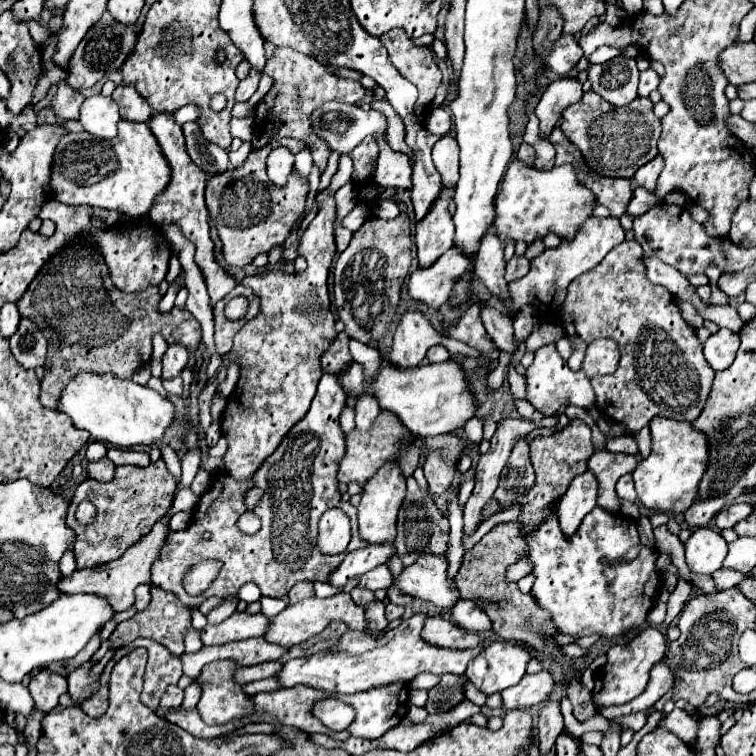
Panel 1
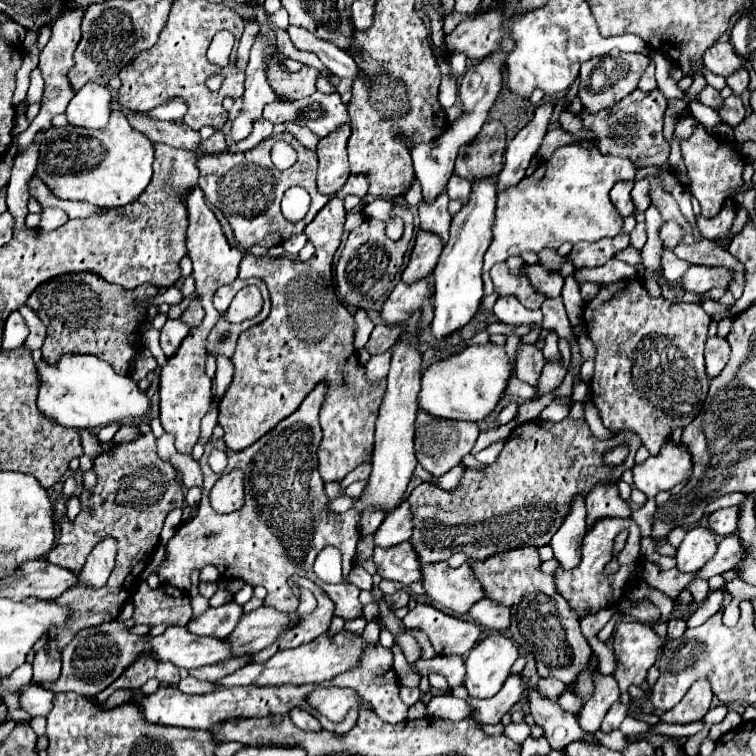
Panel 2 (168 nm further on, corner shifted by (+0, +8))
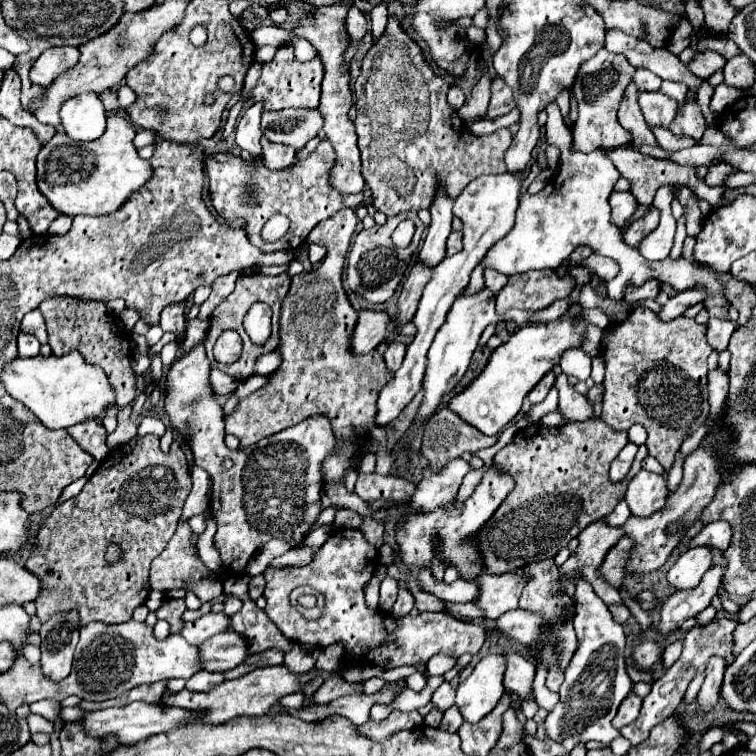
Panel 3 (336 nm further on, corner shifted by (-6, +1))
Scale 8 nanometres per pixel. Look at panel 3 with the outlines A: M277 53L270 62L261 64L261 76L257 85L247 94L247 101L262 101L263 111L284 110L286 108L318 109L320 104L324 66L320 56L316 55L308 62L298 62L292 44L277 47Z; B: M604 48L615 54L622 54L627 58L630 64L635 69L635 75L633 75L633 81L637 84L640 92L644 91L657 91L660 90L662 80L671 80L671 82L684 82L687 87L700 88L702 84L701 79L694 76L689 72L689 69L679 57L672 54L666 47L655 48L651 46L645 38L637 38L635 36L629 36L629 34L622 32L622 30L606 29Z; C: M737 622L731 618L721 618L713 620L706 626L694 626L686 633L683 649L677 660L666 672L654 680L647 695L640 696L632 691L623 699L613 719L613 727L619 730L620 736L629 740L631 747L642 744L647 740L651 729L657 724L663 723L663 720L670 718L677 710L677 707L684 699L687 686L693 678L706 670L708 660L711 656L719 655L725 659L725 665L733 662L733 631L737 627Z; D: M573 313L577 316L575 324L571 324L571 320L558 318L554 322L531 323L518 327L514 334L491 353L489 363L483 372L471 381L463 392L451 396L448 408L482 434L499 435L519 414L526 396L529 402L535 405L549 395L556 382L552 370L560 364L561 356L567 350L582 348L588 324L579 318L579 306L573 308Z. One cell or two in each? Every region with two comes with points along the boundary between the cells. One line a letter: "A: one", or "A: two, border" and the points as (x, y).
A: one
B: two, border (636, 69), (641, 66), (645, 67), (655, 73), (661, 81)
C: two, border (642, 696), (638, 716), (627, 725), (623, 725), (618, 729)
D: two, border (551, 371), (537, 383), (526, 395)

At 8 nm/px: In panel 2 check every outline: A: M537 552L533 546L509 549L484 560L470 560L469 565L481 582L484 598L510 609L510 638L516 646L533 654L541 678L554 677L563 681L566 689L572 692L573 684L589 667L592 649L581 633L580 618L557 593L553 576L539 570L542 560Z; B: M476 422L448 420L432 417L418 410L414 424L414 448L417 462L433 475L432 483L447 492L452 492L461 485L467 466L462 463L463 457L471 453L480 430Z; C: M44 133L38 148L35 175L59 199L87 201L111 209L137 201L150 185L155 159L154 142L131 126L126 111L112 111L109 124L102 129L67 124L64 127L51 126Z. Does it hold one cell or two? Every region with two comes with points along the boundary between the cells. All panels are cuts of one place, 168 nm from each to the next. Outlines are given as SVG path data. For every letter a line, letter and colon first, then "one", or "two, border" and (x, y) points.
A: one
B: two, border (461, 463), (459, 462), (443, 475), (433, 478)
C: one

